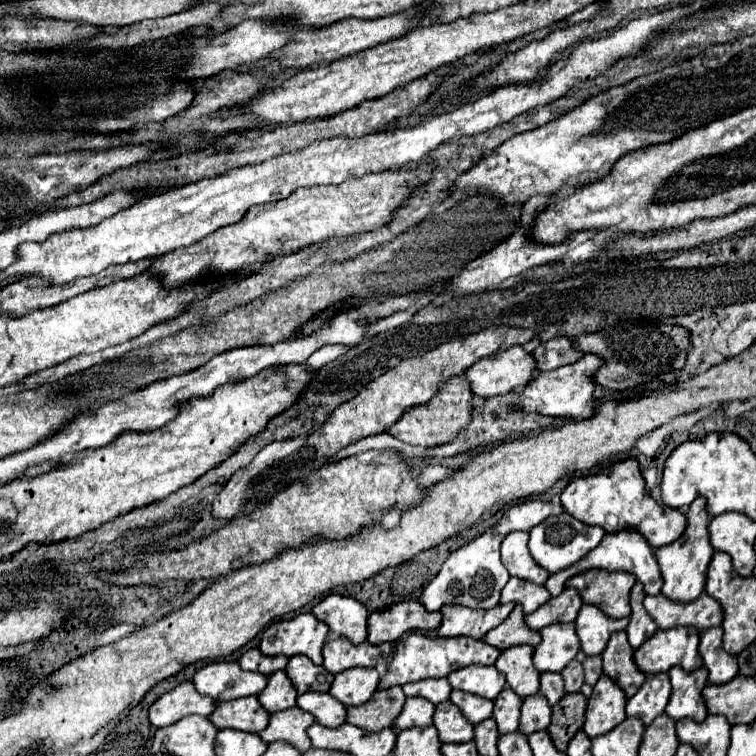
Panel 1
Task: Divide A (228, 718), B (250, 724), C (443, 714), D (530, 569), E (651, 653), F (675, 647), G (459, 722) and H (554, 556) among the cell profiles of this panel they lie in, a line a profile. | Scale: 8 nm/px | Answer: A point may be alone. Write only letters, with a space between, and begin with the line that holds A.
A B
C G
D
E F
H

